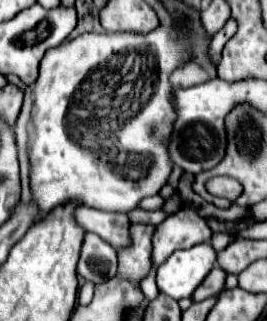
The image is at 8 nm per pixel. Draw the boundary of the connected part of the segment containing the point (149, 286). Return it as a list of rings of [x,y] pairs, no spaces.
[[[183,208],[169,216],[165,222],[157,224],[153,232],[153,252],[151,252],[151,272],[139,282],[141,292],[145,298],[155,298],[157,288],[155,288],[155,272],[171,256],[175,250],[191,248],[201,242],[209,242],[211,238],[211,228],[205,218],[201,218],[193,208]]]

